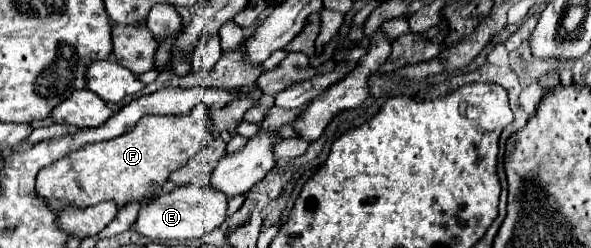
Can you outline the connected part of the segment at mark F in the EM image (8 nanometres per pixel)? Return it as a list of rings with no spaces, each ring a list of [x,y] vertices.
[[[198,106],[196,110],[190,110],[186,116],[146,116],[142,118],[134,130],[114,138],[114,140],[104,140],[96,144],[86,144],[60,160],[44,166],[38,176],[36,176],[36,194],[46,200],[46,204],[60,202],[62,206],[72,206],[72,208],[88,208],[98,202],[112,200],[116,202],[118,208],[124,208],[126,204],[132,202],[150,202],[162,194],[162,186],[166,184],[168,176],[186,166],[190,158],[194,158],[200,148],[208,146],[212,142],[210,134],[210,110],[206,106]]]

